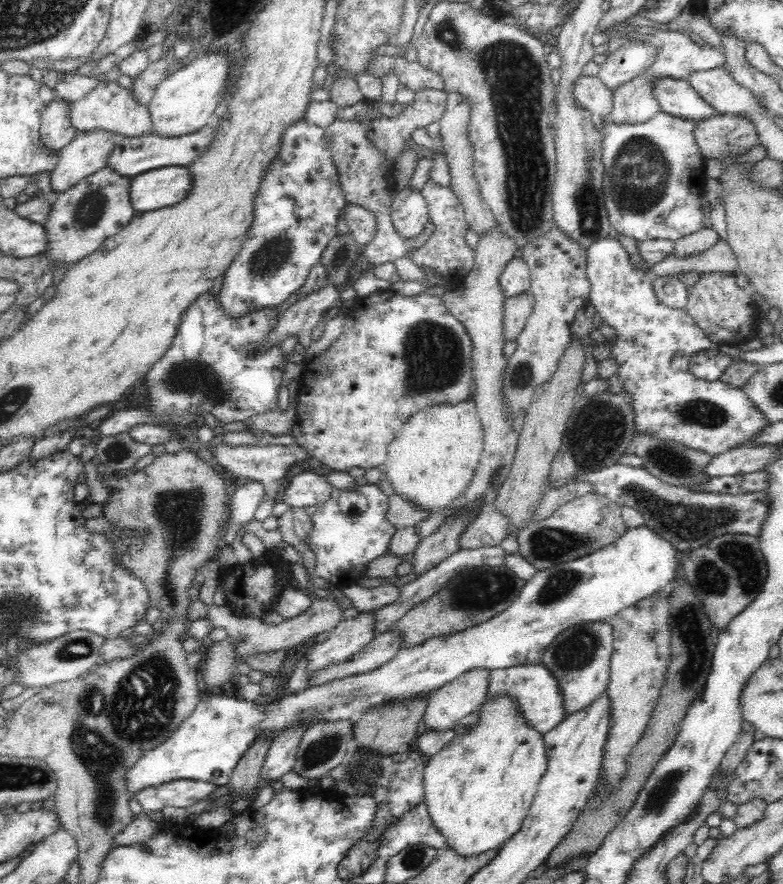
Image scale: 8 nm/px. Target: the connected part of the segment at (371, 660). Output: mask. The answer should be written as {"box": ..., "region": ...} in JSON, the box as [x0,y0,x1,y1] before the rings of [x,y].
{"box":[308,632,401,686],"region":[[[397,632],[380,633],[346,662],[318,669],[309,678],[308,686],[322,686],[332,680],[376,670],[394,658],[400,649],[401,636]]]}

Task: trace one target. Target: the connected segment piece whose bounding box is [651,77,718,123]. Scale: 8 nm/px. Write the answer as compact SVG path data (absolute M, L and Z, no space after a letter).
M662 77L651 85L662 112L682 120L696 120L697 123L718 114L687 79Z

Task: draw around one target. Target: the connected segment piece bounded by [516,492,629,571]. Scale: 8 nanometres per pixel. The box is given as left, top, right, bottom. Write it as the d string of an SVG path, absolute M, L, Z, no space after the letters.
M595 492L574 498L554 511L549 518L532 522L528 528L520 530L516 535L520 545L518 553L538 571L582 558L604 546L614 544L628 532L629 528L622 519L622 509L617 503Z

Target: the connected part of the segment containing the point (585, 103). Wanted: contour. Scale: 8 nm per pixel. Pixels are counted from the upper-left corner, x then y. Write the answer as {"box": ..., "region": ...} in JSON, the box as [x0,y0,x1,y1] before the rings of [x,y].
{"box":[572,76,613,122],"region":[[[598,76],[576,78],[572,91],[576,102],[590,111],[596,122],[605,117],[610,119],[613,110],[613,92],[600,81]]]}

